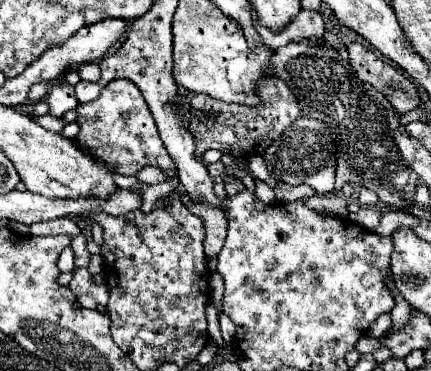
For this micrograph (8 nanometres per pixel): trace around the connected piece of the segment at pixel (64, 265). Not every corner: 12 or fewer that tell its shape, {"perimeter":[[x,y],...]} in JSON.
{"perimeter":[[66,246],[58,258],[62,272],[74,270],[74,252]]}

